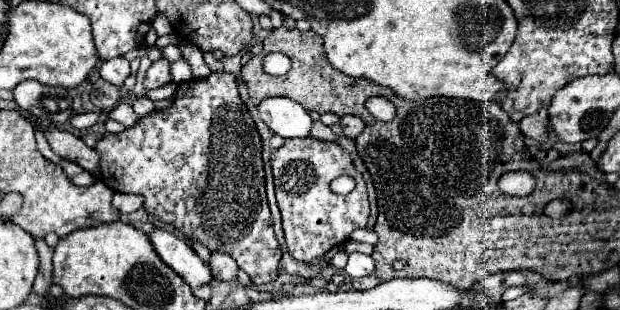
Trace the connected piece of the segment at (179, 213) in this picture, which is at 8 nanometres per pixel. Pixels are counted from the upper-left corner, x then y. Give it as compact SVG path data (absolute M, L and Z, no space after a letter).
M212 73L206 79L192 79L186 83L178 85L176 97L172 101L172 107L166 111L152 111L150 115L142 117L134 127L124 129L122 133L106 133L98 139L96 143L96 153L100 155L100 177L102 181L112 189L112 191L120 191L120 193L136 193L144 197L144 209L162 221L162 217L174 217L172 225L176 229L180 229L186 239L190 243L202 243L206 245L210 251L220 251L220 253L228 253L242 271L246 271L252 279L254 285L264 285L264 283L272 283L278 277L278 263L282 259L282 251L278 247L278 241L274 237L274 229L272 229L272 217L270 217L270 209L268 209L268 201L266 201L266 189L264 189L264 169L262 169L262 143L256 131L256 125L246 109L246 105L240 101L238 95L238 87L236 87L236 77L230 73Z

